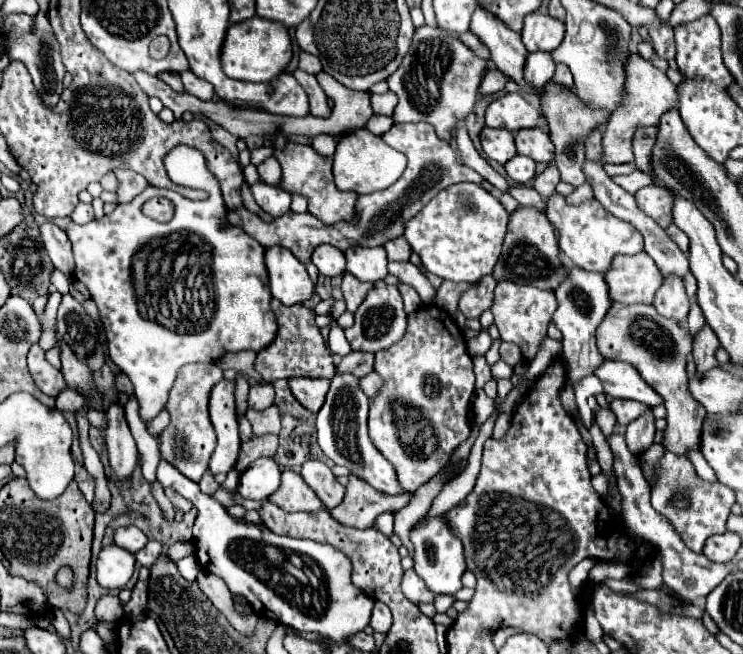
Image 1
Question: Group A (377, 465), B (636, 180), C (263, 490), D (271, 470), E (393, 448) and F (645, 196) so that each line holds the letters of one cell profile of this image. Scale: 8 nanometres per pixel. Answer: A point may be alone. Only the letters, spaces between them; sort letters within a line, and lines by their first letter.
A
B
C D
E
F

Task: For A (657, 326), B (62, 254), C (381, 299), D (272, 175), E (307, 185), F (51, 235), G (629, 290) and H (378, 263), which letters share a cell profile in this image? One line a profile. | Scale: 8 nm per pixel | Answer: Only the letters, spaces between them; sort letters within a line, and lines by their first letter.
A
B F
C
D
E
G
H

